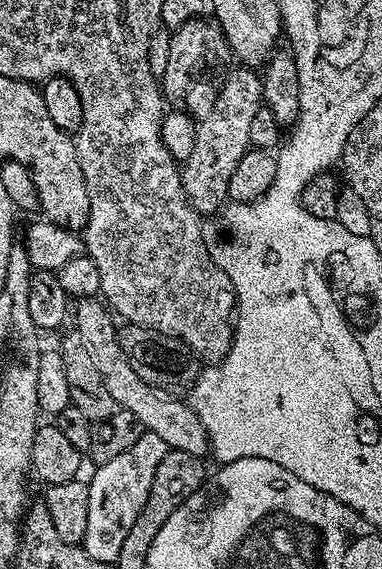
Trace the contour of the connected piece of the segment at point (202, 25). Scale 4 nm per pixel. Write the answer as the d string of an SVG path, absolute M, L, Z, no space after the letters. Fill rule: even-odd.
M209 18L188 20L183 26L172 29L169 45L171 51L167 57L167 70L159 78L164 99L168 103L170 100L173 106L180 106L190 117L206 116L217 97L217 88L209 81L209 71L224 56L230 55L221 25Z

